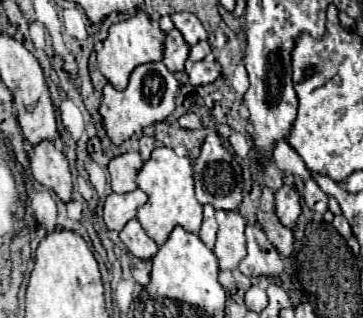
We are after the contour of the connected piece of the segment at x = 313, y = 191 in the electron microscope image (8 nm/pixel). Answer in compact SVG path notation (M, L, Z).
M310 178L306 180L306 186L304 186L304 202L306 206L320 218L326 214L328 210L328 196L320 190L320 186Z

